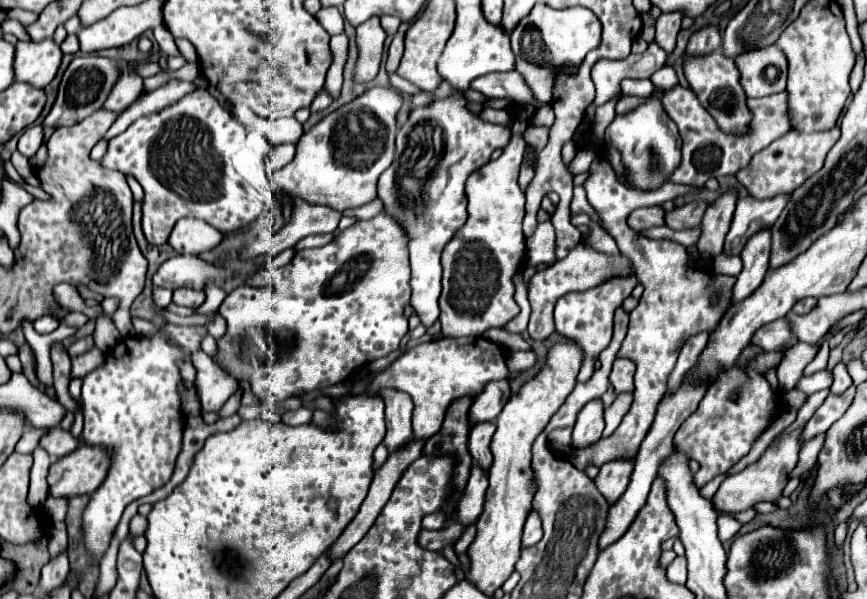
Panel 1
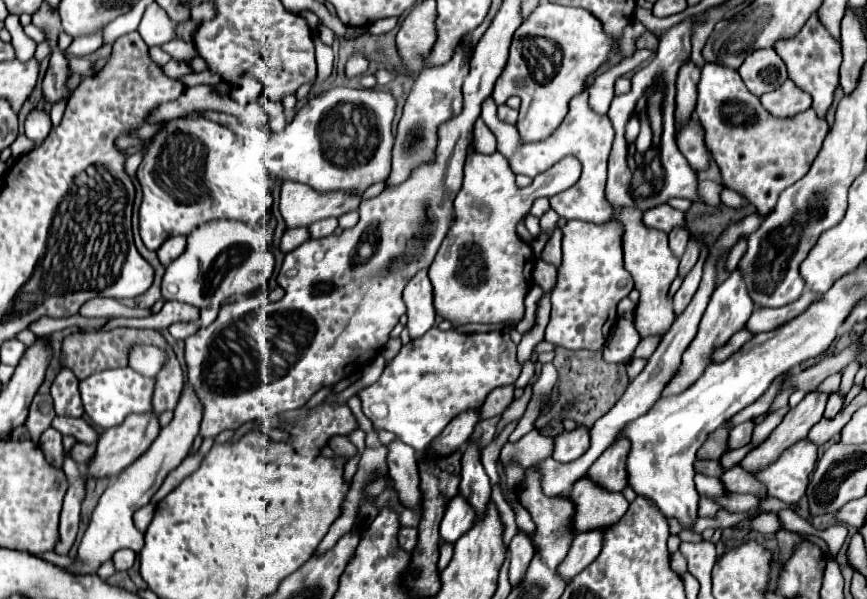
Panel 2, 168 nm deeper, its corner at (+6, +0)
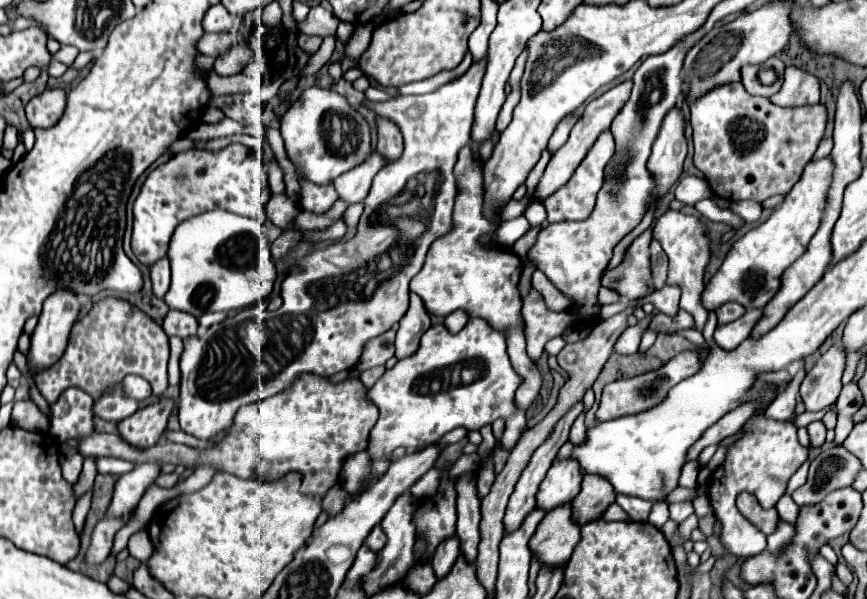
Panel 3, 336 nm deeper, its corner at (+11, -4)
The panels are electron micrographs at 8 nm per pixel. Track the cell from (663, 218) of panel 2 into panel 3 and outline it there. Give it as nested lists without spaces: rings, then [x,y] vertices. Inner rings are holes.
[[[668,210],[656,220],[652,230],[654,230],[654,238],[662,244],[664,252],[668,254],[668,260],[670,260],[666,284],[678,284],[682,288],[680,308],[694,316],[694,322],[696,322],[694,328],[702,332],[708,312],[704,312],[704,306],[700,306],[700,292],[704,292],[702,276],[704,276],[704,268],[710,260],[710,248],[708,248],[708,238],[704,236],[704,226],[694,216],[682,214],[678,210]]]

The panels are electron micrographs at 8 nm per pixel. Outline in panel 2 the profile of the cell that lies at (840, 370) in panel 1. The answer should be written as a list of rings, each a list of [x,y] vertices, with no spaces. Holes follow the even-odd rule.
[[[839,390],[837,392],[833,392],[833,396],[829,398],[829,404],[827,404],[827,408],[825,408],[825,414],[823,414],[823,418],[833,418],[839,410],[841,410],[841,406],[843,406],[843,398],[841,398],[841,394],[839,394]]]

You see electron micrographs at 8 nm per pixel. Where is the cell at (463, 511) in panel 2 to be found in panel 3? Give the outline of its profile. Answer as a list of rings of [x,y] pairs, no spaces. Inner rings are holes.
[[[450,536],[448,540],[442,540],[438,544],[438,548],[432,556],[432,566],[434,566],[434,572],[436,572],[438,578],[444,578],[450,572],[452,564],[456,562],[456,558],[460,554],[460,544],[458,542],[460,540],[456,536]]]

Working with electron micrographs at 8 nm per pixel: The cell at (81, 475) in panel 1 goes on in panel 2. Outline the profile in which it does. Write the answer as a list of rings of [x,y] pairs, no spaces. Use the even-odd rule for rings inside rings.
[[[153,412],[147,414],[129,414],[125,418],[125,424],[113,426],[109,430],[105,430],[97,442],[97,452],[93,456],[93,460],[87,464],[87,476],[117,476],[119,472],[123,472],[129,464],[133,464],[151,444],[153,440],[159,436],[159,418]]]

